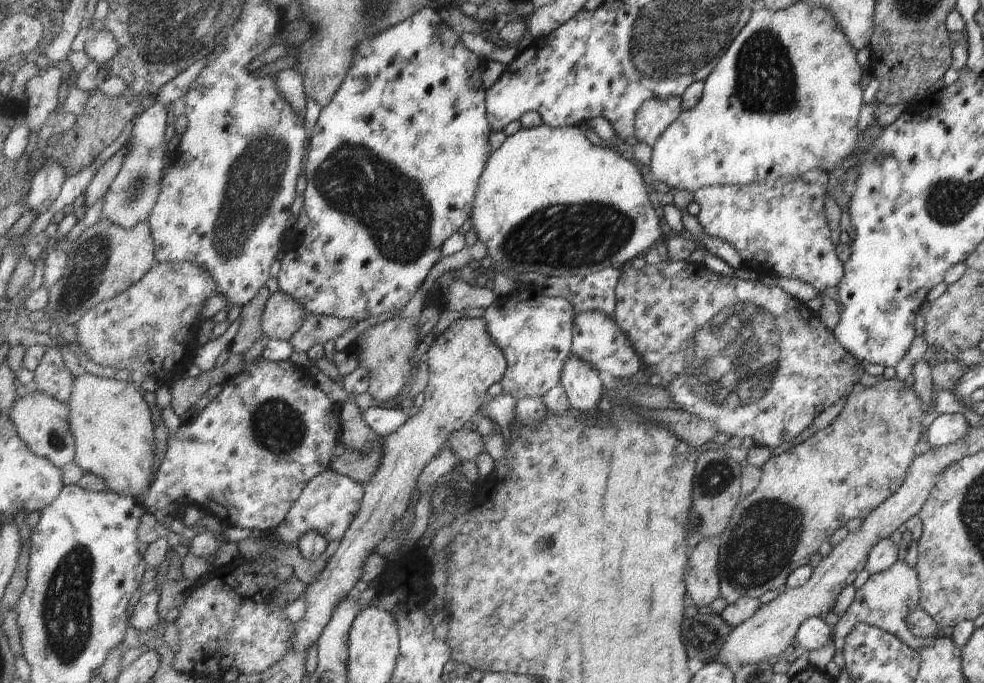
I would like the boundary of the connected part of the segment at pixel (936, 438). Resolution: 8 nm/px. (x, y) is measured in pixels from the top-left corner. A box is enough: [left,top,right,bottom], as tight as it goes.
[924,413,968,448]

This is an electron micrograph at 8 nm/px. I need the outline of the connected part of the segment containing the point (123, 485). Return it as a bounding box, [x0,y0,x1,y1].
[68,373,155,500]

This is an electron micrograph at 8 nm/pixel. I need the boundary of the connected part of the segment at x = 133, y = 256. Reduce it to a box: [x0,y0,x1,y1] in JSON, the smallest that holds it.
[45,220,156,330]

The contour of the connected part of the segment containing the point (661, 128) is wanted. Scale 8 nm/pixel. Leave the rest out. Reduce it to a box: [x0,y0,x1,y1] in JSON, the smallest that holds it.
[635,97,682,147]

